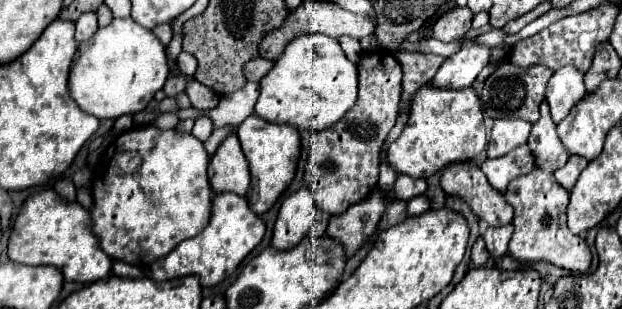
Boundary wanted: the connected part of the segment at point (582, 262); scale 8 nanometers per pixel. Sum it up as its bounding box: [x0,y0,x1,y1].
[505,168,591,274]

